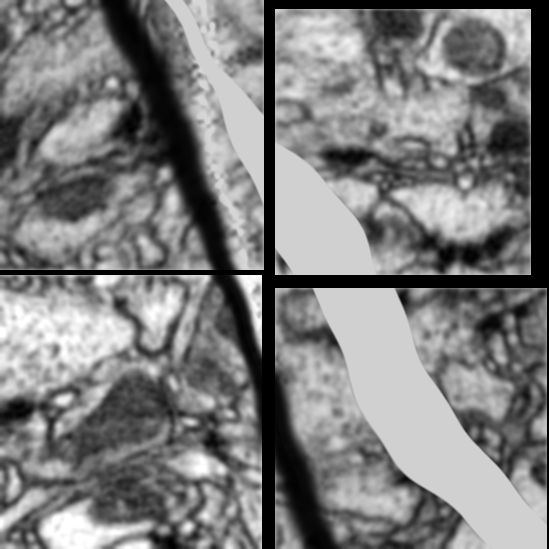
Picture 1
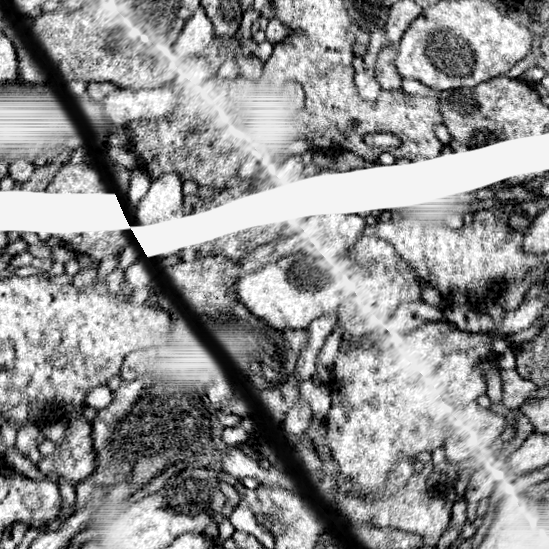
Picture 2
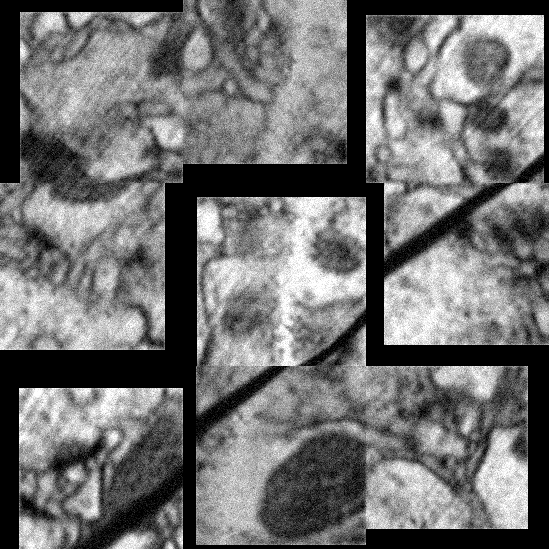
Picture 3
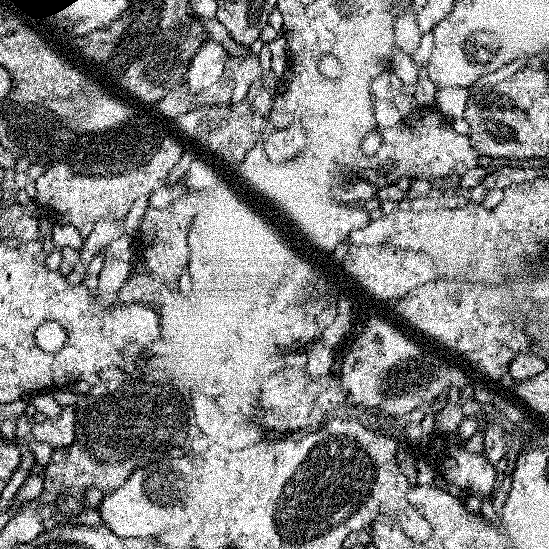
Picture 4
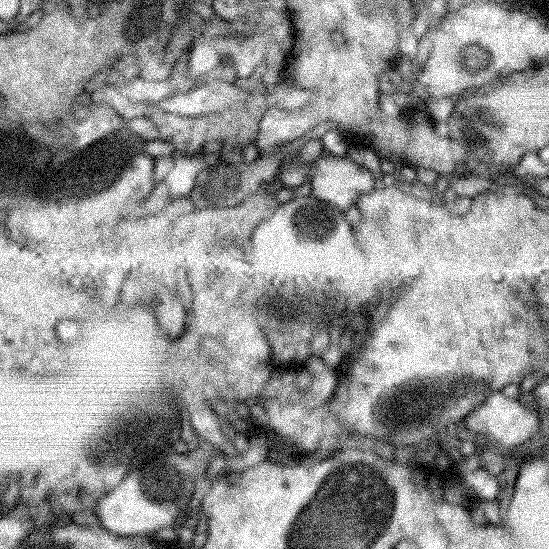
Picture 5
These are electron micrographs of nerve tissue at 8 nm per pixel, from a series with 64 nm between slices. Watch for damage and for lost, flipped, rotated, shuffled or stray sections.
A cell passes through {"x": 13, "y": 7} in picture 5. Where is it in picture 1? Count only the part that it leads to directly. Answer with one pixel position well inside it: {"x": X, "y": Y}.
{"x": 38, "y": 5}

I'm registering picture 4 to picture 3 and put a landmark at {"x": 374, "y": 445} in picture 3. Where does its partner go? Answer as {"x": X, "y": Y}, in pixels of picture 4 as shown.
{"x": 401, "y": 468}

